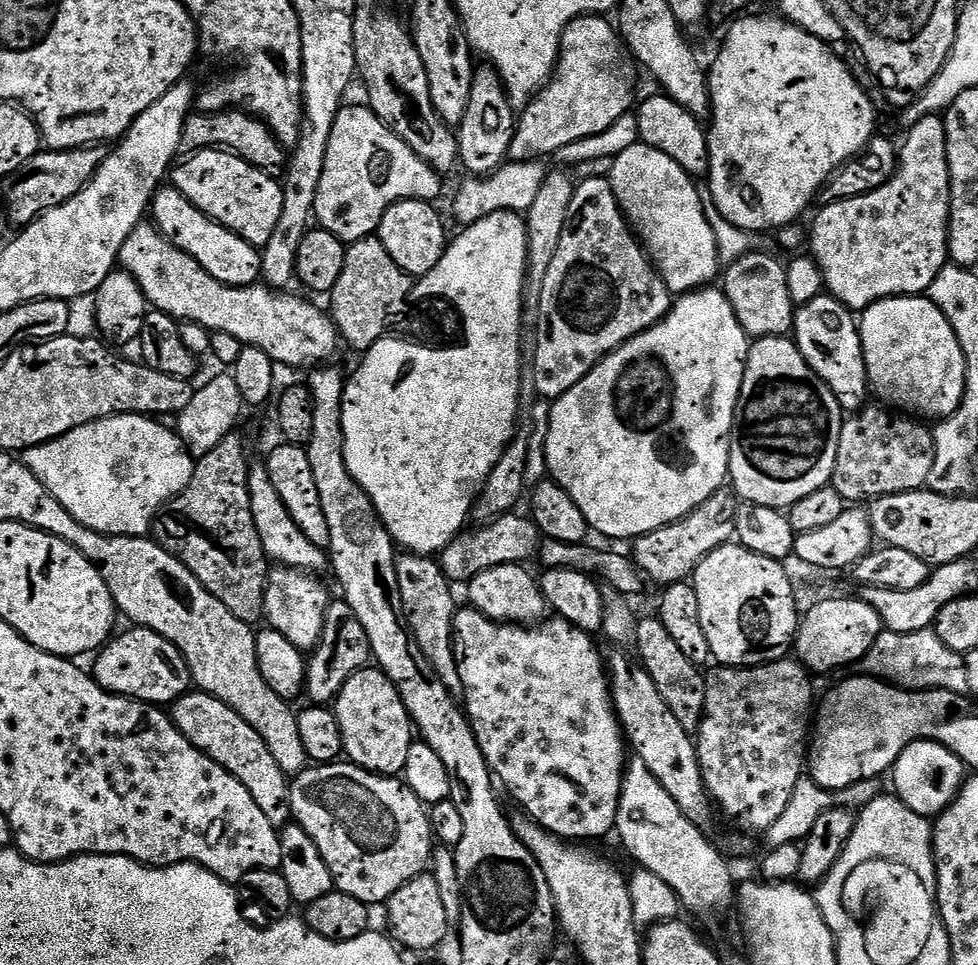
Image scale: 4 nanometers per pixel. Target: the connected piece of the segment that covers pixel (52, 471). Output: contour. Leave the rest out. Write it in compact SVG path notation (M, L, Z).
M135 414L107 416L101 420L90 422L86 426L78 426L50 442L27 448L22 453L22 459L24 465L34 474L34 478L38 478L38 482L42 482L42 486L46 486L46 490L50 490L50 494L54 494L54 498L58 498L58 502L62 502L62 506L66 506L66 510L70 510L70 514L74 514L74 518L78 518L78 522L82 522L82 526L90 526L90 530L98 530L107 536L148 536L153 531L156 518L160 515L164 505L175 496L179 496L188 487L194 467L194 459L188 453L187 446L183 444L183 440L176 430L160 424L159 419Z

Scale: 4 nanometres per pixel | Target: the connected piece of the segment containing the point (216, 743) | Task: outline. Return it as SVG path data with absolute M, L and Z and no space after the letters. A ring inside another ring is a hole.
M194 690L173 701L170 715L179 732L196 749L206 753L212 761L218 762L246 786L272 826L279 830L291 823L290 778L275 761L274 754L267 749L262 736L237 711L231 710L230 706L206 692Z

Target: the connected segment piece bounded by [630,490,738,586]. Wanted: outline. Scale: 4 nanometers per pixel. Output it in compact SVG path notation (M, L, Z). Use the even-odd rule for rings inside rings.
M721 490L678 522L637 536L630 544L630 555L636 569L659 586L685 583L706 554L718 550L735 537L737 505L737 497L731 491Z

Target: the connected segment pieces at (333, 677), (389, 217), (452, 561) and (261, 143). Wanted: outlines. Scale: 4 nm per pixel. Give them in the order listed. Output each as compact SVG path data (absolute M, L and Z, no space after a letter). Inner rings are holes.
M342 598L329 603L326 610L326 622L320 635L320 643L307 657L308 677L304 683L304 692L311 703L316 706L328 706L340 695L342 686L358 670L369 667L372 660L370 638L366 638L366 626L358 622L358 614L350 610L350 606ZM313 655L313 656L312 656Z
M399 200L386 210L378 229L378 239L386 246L386 254L413 278L430 274L430 270L442 262L442 254L450 243L450 235L444 229L444 220L436 207L435 203L426 200Z
M513 510L505 516L499 516L497 520L483 526L465 530L459 536L455 536L447 546L438 553L438 559L442 570L453 582L467 582L473 580L482 570L490 570L494 566L503 564L524 564L528 559L535 557L540 551L540 528L532 521L531 515L519 516L519 511Z
M239 110L189 115L186 126L182 130L179 155L187 158L193 156L195 152L211 148L222 148L226 152L233 152L246 162L250 162L250 166L277 178L283 177L290 159L284 145L277 142L276 136L262 121Z

